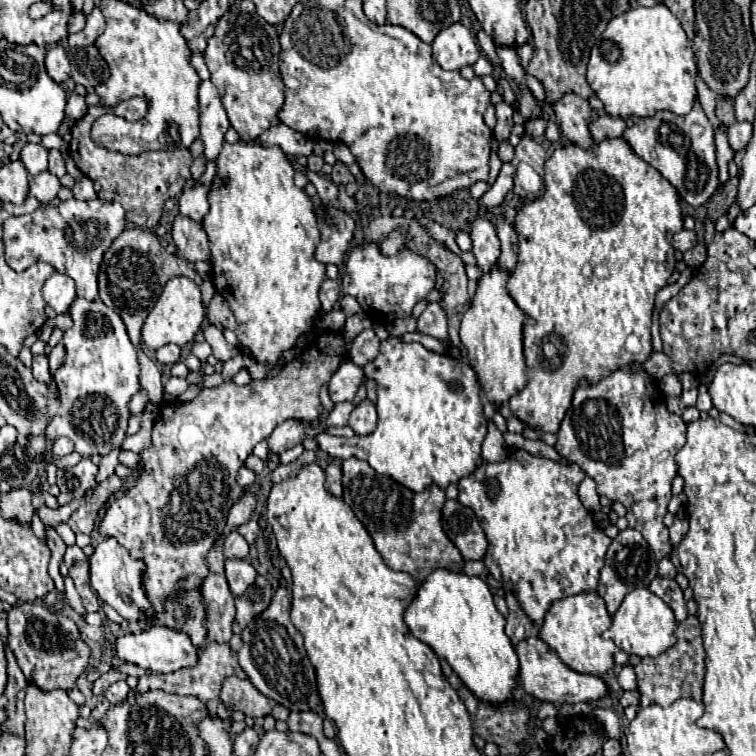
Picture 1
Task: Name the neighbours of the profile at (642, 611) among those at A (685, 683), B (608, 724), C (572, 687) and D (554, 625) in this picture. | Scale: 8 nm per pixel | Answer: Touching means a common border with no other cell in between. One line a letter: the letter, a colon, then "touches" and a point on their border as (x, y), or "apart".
A: touches (665, 649)
B: apart
C: apart
D: touches (610, 638)

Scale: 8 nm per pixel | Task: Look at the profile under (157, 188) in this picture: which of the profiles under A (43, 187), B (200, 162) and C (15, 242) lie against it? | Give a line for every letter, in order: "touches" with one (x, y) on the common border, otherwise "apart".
A: apart
B: touches (190, 167)
C: touches (115, 201)

